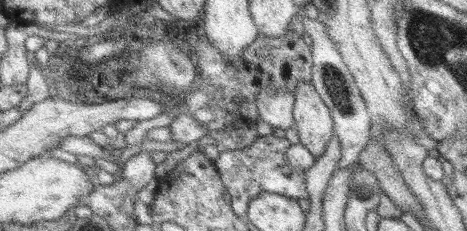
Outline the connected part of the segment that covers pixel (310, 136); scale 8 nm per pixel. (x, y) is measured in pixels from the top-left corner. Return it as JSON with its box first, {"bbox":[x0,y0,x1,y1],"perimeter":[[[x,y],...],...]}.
{"bbox":[292,81,333,159],"perimeter":[[[298,81],[293,91],[292,128],[298,133],[298,144],[316,159],[333,135],[332,117],[311,83]]]}

